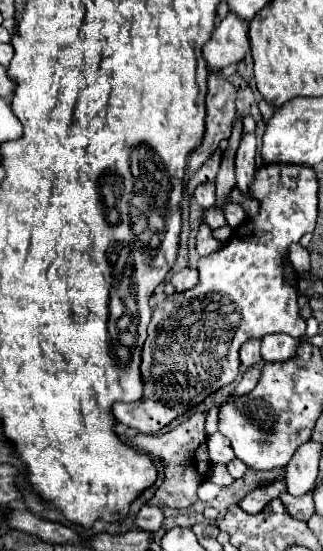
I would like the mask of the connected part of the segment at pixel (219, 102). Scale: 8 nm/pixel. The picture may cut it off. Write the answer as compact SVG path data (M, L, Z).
M219 72L209 74L209 92L207 92L207 126L203 144L191 154L189 168L197 170L201 164L219 148L219 142L231 136L231 126L235 120L235 86L223 78Z

